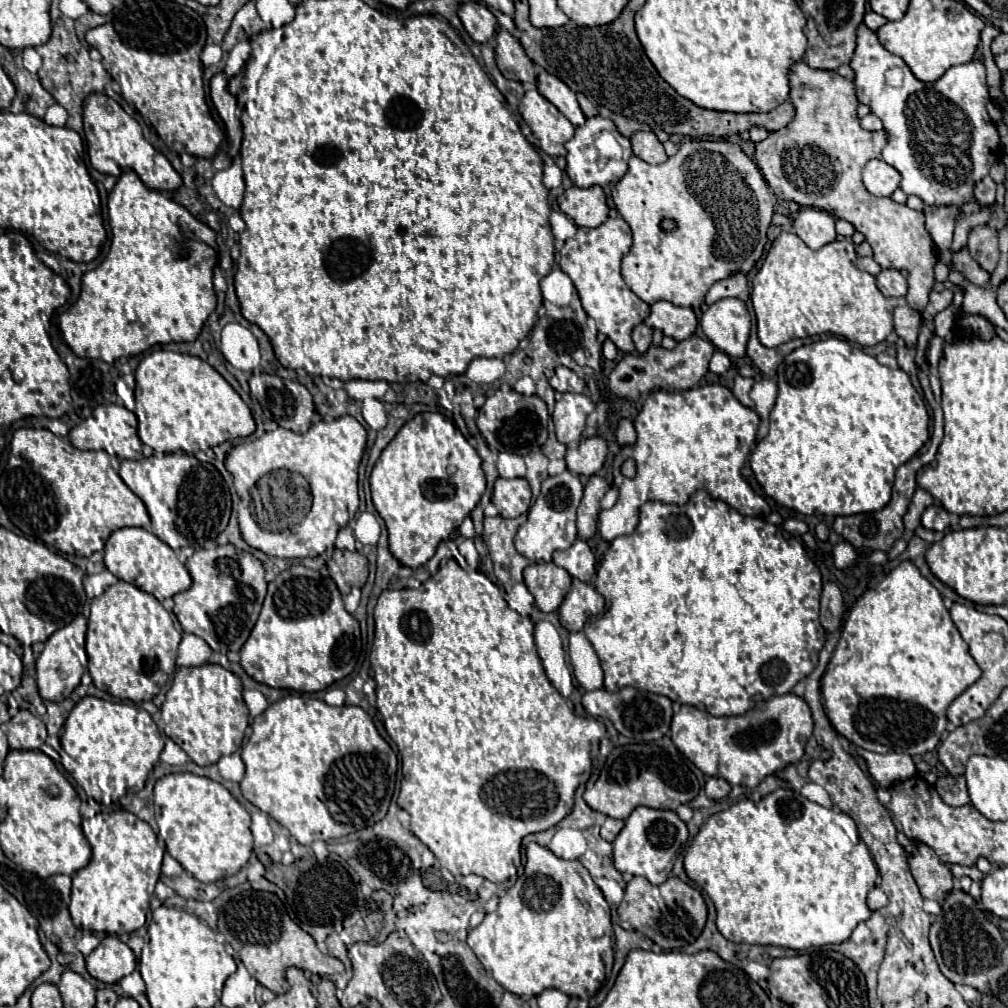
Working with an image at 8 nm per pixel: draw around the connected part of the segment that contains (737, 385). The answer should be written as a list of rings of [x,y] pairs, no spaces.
[[[738,375],[735,378],[734,387],[732,389],[733,395],[746,407],[754,410],[755,406],[751,398],[749,397],[749,391],[755,383],[753,378],[744,378]]]

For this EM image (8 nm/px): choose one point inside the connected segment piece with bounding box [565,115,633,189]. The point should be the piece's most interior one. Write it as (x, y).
(585, 168)

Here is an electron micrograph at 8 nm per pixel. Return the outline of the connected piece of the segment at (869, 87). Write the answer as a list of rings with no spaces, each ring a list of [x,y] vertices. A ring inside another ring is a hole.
[[[865,23],[857,29],[857,47],[853,53],[853,59],[849,67],[855,71],[855,89],[859,103],[867,105],[873,115],[877,115],[883,121],[883,129],[889,133],[887,147],[883,149],[883,161],[891,167],[895,167],[901,173],[901,191],[909,195],[917,195],[927,205],[949,205],[957,203],[961,205],[963,217],[981,209],[973,199],[963,199],[973,193],[973,187],[989,173],[991,165],[999,161],[1001,157],[1001,143],[995,123],[991,121],[987,113],[987,101],[991,99],[987,89],[987,75],[985,65],[981,61],[969,61],[963,65],[951,67],[939,81],[923,83],[917,81],[911,69],[903,63],[901,57],[895,57],[883,45],[877,41],[877,33],[871,31]],[[931,133],[939,133],[939,137],[947,135],[947,141],[931,141]],[[967,149],[971,159],[971,171],[967,175]]]

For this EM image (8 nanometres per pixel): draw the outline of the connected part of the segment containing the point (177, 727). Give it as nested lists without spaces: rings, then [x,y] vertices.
[[[221,665],[179,667],[171,689],[161,707],[165,735],[175,741],[197,765],[217,763],[221,755],[235,753],[241,747],[249,725],[249,711],[243,703],[243,683]]]

